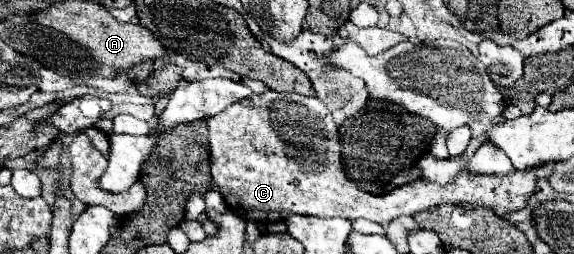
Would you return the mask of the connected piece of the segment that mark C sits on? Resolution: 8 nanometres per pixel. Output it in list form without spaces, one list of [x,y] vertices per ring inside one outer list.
[[[267,90],[263,94],[253,94],[237,104],[231,104],[217,116],[207,118],[209,126],[209,164],[211,164],[211,176],[217,184],[221,196],[225,198],[225,204],[231,212],[245,220],[253,220],[257,224],[263,222],[263,226],[283,222],[291,214],[311,214],[319,218],[365,218],[371,222],[377,222],[381,226],[387,226],[397,216],[411,216],[419,210],[427,210],[437,204],[461,204],[467,208],[485,206],[491,208],[495,214],[505,216],[505,212],[519,210],[527,204],[529,196],[535,192],[535,170],[513,170],[505,176],[459,176],[453,184],[441,188],[435,184],[429,184],[425,180],[415,180],[405,186],[399,186],[397,190],[391,190],[383,196],[373,196],[369,192],[357,190],[357,188],[343,188],[341,180],[341,144],[339,144],[339,132],[331,118],[331,112],[327,106],[313,96],[301,96],[295,92],[275,92]]]

